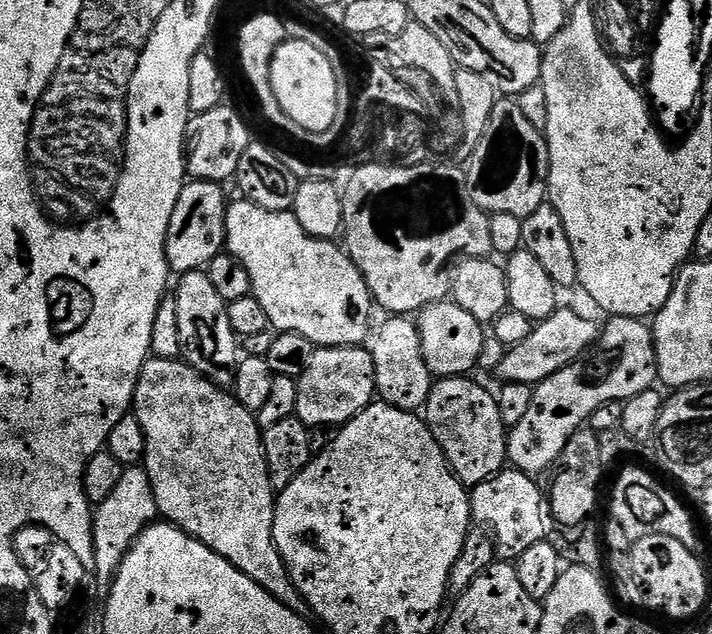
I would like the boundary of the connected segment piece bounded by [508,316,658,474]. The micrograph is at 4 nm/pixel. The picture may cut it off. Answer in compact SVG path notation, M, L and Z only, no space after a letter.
M613 316L607 322L609 324L599 329L592 347L584 355L533 387L534 402L530 402L530 410L522 422L508 432L508 460L513 469L529 474L544 472L547 468L549 471L562 454L566 442L591 421L594 410L634 398L634 394L642 394L657 383L656 340L652 337L651 327L635 316Z

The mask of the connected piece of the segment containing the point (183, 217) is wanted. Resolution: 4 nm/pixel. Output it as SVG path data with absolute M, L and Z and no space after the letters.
M192 180L180 191L174 214L170 214L170 226L166 234L166 258L173 273L199 272L207 269L212 259L225 251L226 210L229 201L214 180Z

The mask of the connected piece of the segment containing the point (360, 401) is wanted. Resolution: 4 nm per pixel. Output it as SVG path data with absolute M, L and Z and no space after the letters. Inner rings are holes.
M367 347L317 348L310 366L297 379L298 402L296 416L309 429L343 426L367 404L373 403L376 391L374 358ZM336 424L336 425L335 425Z

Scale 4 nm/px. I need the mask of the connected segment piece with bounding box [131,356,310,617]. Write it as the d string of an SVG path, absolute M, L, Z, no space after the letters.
M161 356L149 358L142 366L136 393L132 399L131 411L138 418L138 423L142 425L142 434L146 434L146 454L142 467L150 478L150 486L154 486L157 513L167 523L173 524L175 528L181 528L186 535L194 537L206 546L210 546L210 550L214 550L214 554L226 558L226 562L230 562L235 568L242 570L242 574L246 574L246 578L250 578L258 586L262 586L262 590L269 592L272 597L278 602L282 602L290 610L294 610L294 614L307 617L310 612L308 603L294 586L294 582L288 573L288 567L282 562L282 558L276 549L276 543L272 541L272 527L274 526L274 514L276 513L274 489L268 477L262 429L259 422L256 421L256 413L246 406L242 406L242 402L238 402L231 391L218 387L217 384L210 382L202 374L195 372L190 365L184 363L183 359L167 360Z

